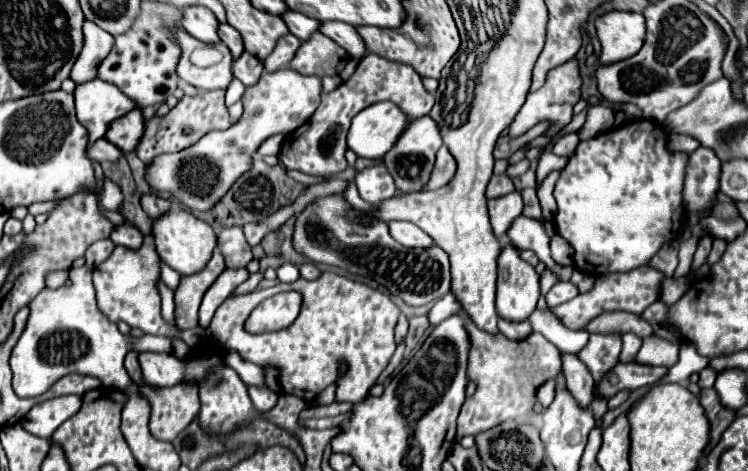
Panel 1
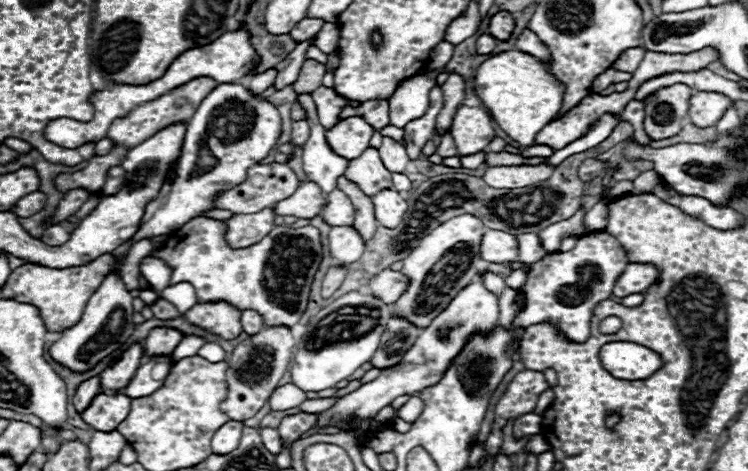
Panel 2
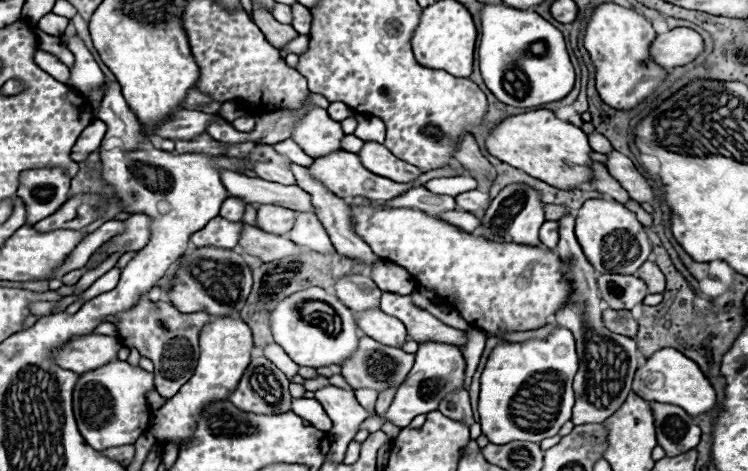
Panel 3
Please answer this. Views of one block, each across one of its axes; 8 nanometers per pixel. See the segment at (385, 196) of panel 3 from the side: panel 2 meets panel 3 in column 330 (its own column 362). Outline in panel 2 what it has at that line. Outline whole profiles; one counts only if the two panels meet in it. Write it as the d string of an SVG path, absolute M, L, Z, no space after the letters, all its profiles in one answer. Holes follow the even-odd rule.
M366 148L362 156L350 160L344 176L358 184L366 196L374 196L382 188L392 188L392 174L382 166L376 148Z

